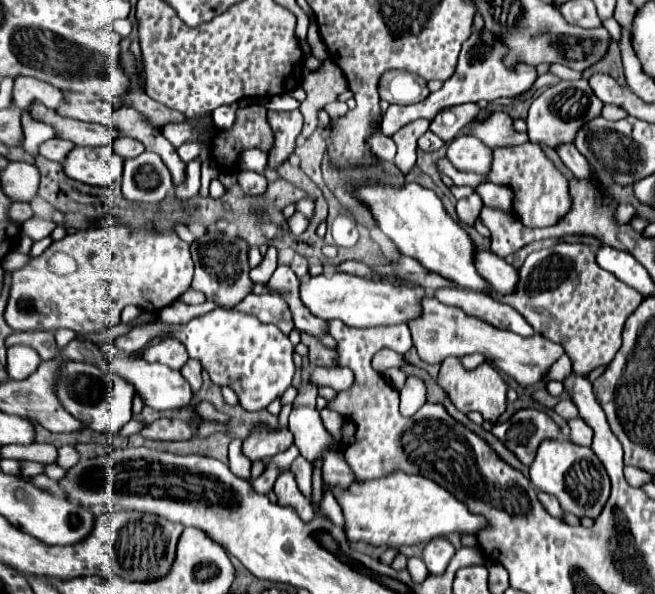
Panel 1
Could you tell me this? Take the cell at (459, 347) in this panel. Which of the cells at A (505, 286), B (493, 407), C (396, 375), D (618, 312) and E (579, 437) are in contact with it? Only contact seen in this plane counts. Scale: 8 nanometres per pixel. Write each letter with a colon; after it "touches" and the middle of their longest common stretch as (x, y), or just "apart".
A: apart
B: touches (496, 368)
C: apart
D: touches (550, 340)
E: apart

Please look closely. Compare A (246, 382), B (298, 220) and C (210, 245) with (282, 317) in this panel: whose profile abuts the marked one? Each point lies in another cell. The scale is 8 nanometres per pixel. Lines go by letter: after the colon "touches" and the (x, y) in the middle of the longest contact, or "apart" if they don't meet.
A: touches (262, 321)
B: apart
C: touches (240, 300)

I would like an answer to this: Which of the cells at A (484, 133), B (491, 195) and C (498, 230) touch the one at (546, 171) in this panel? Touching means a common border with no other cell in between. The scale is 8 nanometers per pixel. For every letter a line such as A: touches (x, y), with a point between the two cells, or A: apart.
A: touches (510, 145)
B: touches (500, 185)
C: touches (522, 224)

